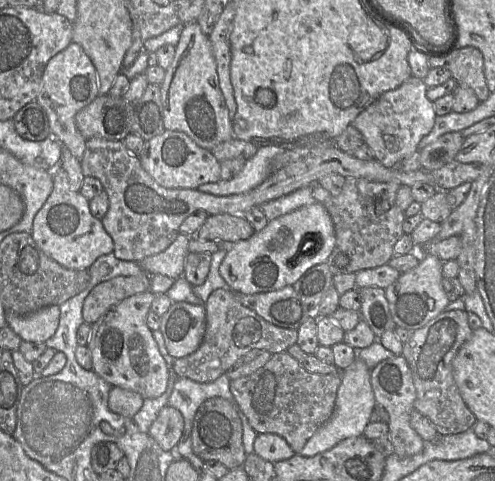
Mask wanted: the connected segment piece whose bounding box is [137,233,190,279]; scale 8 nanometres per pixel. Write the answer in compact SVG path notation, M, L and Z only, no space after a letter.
M179 233L165 251L146 257L137 263L149 275L162 274L177 279L183 276L185 257L189 253L189 240L188 235Z

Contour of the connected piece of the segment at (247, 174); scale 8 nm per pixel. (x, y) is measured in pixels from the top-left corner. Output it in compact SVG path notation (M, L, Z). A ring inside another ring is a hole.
M277 145L258 147L253 158L246 160L242 171L231 180L219 180L215 183L205 183L197 189L216 196L229 196L247 193L267 180L272 174L272 160L283 153L284 148Z

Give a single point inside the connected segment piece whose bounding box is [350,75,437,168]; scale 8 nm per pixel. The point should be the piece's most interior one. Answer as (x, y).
(393, 125)

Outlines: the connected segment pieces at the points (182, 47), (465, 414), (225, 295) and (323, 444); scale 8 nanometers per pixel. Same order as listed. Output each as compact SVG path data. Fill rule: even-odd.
M197 21L183 26L179 42L175 46L173 61L165 70L160 91L165 129L185 133L210 152L234 137L232 118L219 85L212 45L209 36L202 32Z
M466 310L443 311L422 328L414 330L409 340L403 345L402 356L409 365L416 388L414 410L433 423L439 436L462 433L473 428L478 421L463 401L453 377L453 360L460 347L470 338L472 332Z
M227 287L214 290L204 302L204 307L206 329L203 341L196 351L173 361L173 370L178 377L200 383L213 382L253 349L275 354L286 351L297 342L297 329L286 329L267 322L255 311L242 305Z
M358 358L342 371L342 379L337 391L334 411L329 420L308 439L305 446L299 452L300 455L306 457L314 456L333 448L342 440L363 435L376 405L371 387L370 372L371 369Z

